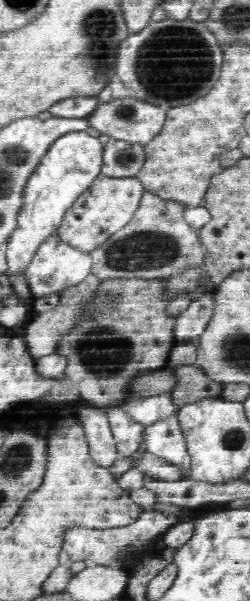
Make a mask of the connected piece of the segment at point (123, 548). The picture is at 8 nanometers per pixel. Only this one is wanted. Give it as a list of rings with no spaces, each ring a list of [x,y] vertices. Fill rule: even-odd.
[[[146,511],[131,525],[112,529],[97,530],[85,526],[69,527],[67,534],[63,534],[63,550],[71,562],[87,562],[88,565],[118,565],[123,567],[124,560],[133,553],[146,547],[153,539],[162,536],[173,526],[178,524],[178,516],[167,516],[156,511]]]

